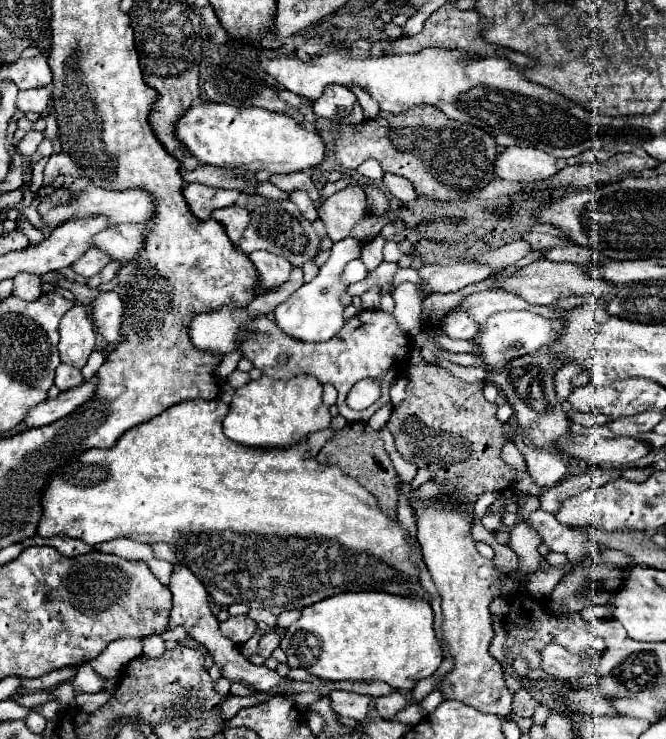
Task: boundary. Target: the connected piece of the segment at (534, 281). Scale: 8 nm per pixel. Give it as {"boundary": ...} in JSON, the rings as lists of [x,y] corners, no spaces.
{"boundary":[[[541,258],[533,264],[527,264],[523,268],[519,268],[515,274],[511,276],[491,276],[491,280],[497,282],[499,288],[513,292],[517,296],[521,296],[523,300],[527,300],[529,304],[541,304],[541,306],[555,306],[559,298],[565,296],[585,296],[585,294],[599,294],[599,296],[609,296],[611,292],[617,290],[617,286],[609,284],[609,282],[599,282],[593,280],[583,268],[579,268],[577,264],[569,264],[569,262],[553,262],[547,258]]]}

